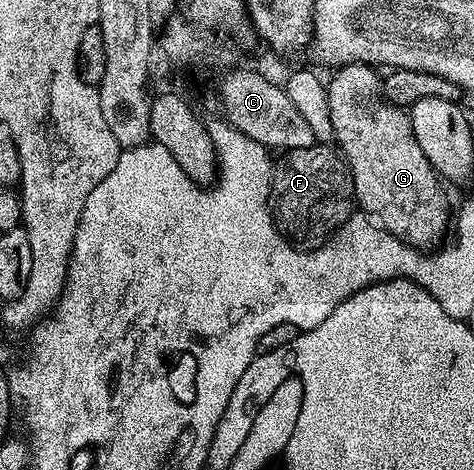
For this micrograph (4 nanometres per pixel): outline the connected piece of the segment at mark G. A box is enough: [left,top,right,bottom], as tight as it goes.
[326,65,453,251]

